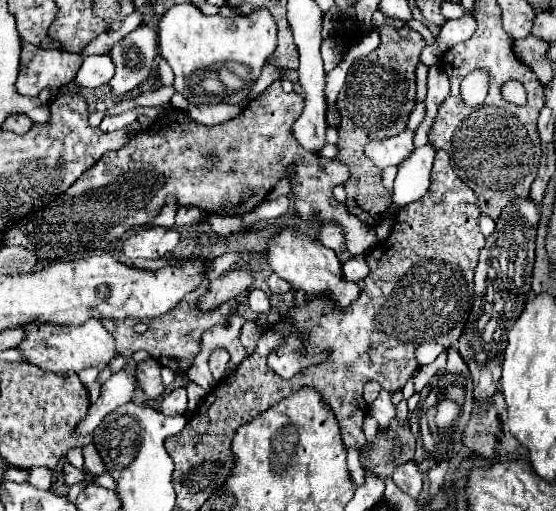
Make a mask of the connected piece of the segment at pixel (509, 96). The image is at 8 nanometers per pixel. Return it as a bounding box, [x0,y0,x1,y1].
[502,82,526,104]

